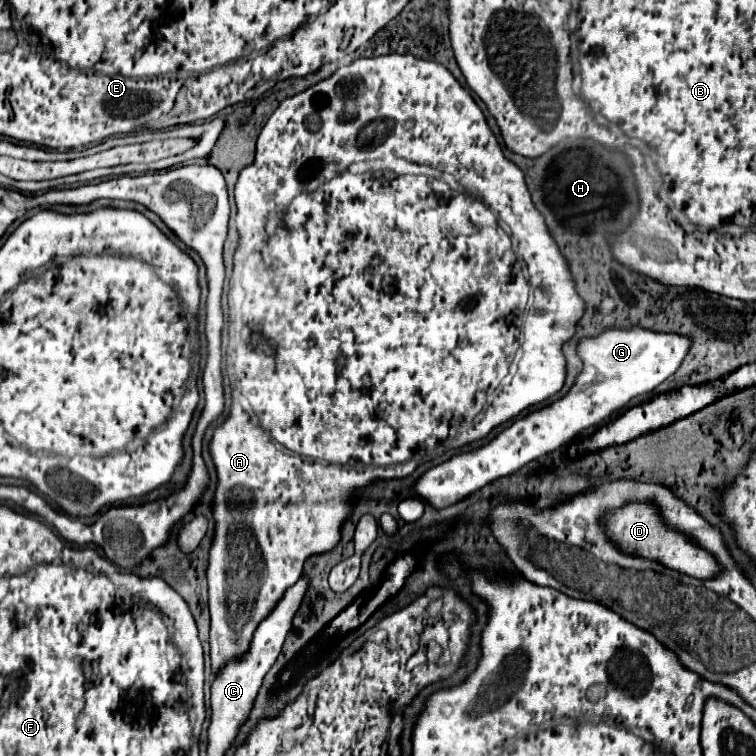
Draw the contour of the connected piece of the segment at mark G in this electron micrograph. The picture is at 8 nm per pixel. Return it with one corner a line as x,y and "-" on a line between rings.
604,327
604,333
600,331
598,335
592,335
592,339
580,339
578,345
576,345
576,353
582,359
584,369
578,373
574,385
570,387
570,391
564,397
556,399
554,403
550,403
542,409
536,409
536,411
528,413
526,417
514,419
512,425
504,427
486,445
480,445
472,451
456,453
452,459
428,469
414,483
412,489
422,499
426,499
430,505
434,505
436,509
444,509
448,505
454,505
456,501
460,501
460,499
468,497
470,493
482,489
486,483
492,483
498,477
506,477
506,475
518,471
520,467
524,467
526,463
530,463
532,459
538,459
540,455
558,449
562,443
574,439
576,433
582,431
584,427
592,427
592,425
600,423
604,417
608,417
612,411
622,409
632,397
642,395
646,391
652,391
656,385
660,385
662,381
666,381
670,375
676,373
676,369
682,365
684,357
688,355
692,343
694,341
688,335
664,333
664,331
644,331
644,327

